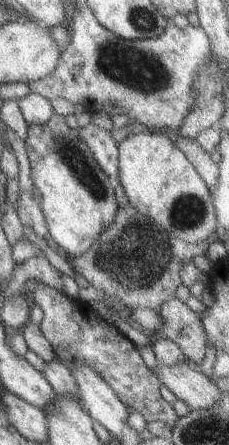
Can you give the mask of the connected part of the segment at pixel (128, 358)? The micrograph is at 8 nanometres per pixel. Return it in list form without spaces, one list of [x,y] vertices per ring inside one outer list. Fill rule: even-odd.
[[[38,281],[31,293],[33,303],[41,309],[43,316],[38,327],[47,339],[55,359],[82,361],[91,367],[98,376],[112,389],[121,403],[139,413],[148,421],[162,421],[169,427],[175,423],[178,415],[173,406],[159,395],[161,387],[158,377],[150,371],[139,356],[139,348],[128,340],[113,324],[106,321],[93,308],[93,305],[58,293],[43,282]]]

